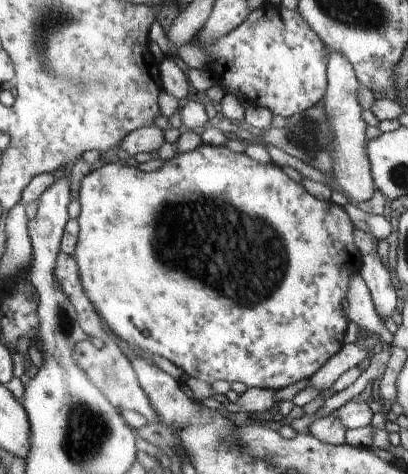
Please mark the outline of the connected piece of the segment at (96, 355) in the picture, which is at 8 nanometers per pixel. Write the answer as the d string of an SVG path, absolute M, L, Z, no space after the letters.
M60 252L57 263L54 274L61 289L69 296L78 315L78 324L86 337L74 347L74 358L86 371L86 374L90 376L90 380L109 398L113 406L118 407L120 410L133 410L133 412L144 416L149 423L158 422L159 418L156 417L153 404L139 385L137 372L134 371L131 364L130 354L123 353L119 346L115 344L112 336L109 336L108 331L104 330L98 312L95 311L94 304L90 302L86 292L83 291L77 260L71 255Z

